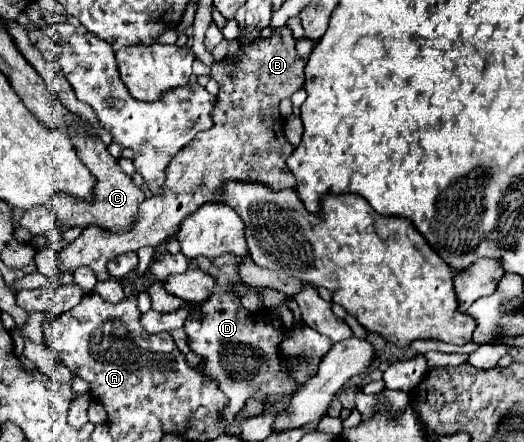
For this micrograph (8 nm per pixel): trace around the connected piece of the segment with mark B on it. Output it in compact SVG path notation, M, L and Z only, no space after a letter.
M282 26L274 30L272 38L260 38L254 44L240 48L234 58L214 61L210 77L218 82L226 93L218 94L216 106L212 110L214 126L198 134L166 170L166 182L162 196L146 198L138 208L138 220L134 228L122 236L110 236L102 228L86 228L74 242L70 242L56 258L58 270L74 272L80 266L88 266L96 272L98 280L108 280L106 262L110 258L127 252L136 252L142 246L158 246L168 236L174 236L180 222L190 216L200 204L224 202L222 192L226 182L260 182L270 186L270 190L294 188L294 176L288 172L286 158L292 154L294 146L284 138L282 116L278 112L278 102L290 98L296 90L304 86L304 62L296 54L296 40L292 32Z

